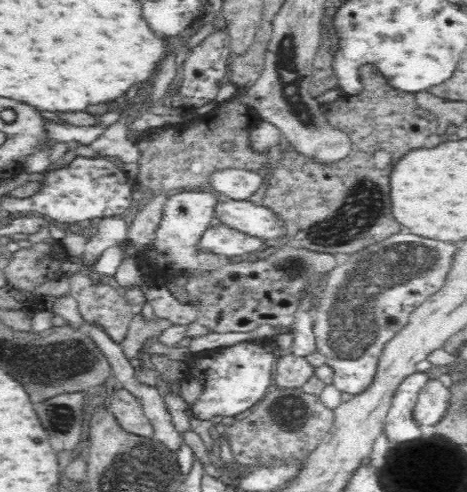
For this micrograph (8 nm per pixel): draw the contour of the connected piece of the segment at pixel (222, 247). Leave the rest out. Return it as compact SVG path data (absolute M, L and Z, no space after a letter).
M218 224L206 229L206 232L202 235L200 245L208 251L216 252L218 255L233 257L260 251L270 244L257 236L250 236Z

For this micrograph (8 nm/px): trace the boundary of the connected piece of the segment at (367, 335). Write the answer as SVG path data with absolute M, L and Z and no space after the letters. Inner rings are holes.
M400 230L380 240L380 248L369 245L365 250L349 255L348 260L328 276L319 308L314 313L313 334L317 351L326 356L325 363L335 372L332 384L341 393L356 396L365 392L376 376L385 344L402 332L412 318L394 314L406 310L415 312L418 305L441 288L440 284L426 284L426 274L434 270L438 260L434 244L434 239ZM372 304L376 310L384 312L374 314L374 308L370 308Z

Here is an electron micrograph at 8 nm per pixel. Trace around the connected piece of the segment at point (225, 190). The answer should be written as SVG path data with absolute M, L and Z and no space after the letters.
M224 169L212 175L211 186L229 199L248 201L262 188L263 172Z

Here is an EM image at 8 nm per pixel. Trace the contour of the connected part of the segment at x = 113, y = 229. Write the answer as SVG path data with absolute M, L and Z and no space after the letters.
M108 217L93 229L92 239L86 244L84 253L77 258L82 272L91 281L91 286L96 288L100 282L100 272L96 271L96 262L100 260L103 252L115 245L121 245L126 241L126 220Z

